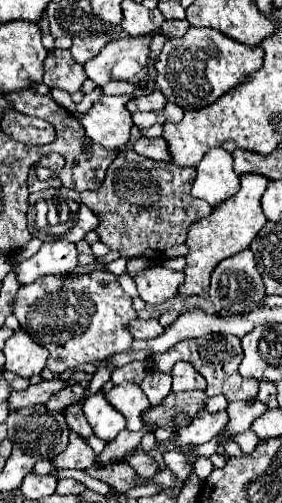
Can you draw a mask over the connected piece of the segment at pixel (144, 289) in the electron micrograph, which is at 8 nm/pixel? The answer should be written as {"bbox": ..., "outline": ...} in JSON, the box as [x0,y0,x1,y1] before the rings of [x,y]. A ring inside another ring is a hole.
{"bbox":[134,266,184,306],"outline":[[[156,266],[138,274],[134,282],[138,286],[140,298],[146,304],[156,306],[178,296],[178,286],[182,286],[182,278],[184,278],[182,272],[170,270],[166,266]]]}

